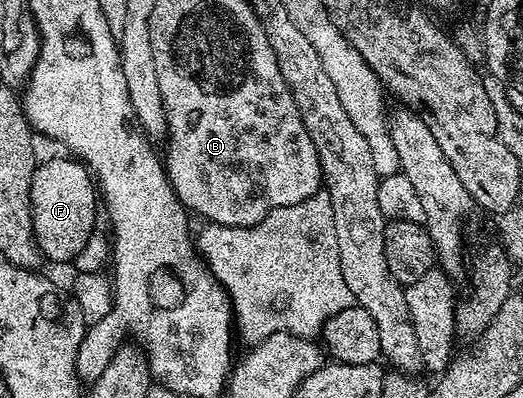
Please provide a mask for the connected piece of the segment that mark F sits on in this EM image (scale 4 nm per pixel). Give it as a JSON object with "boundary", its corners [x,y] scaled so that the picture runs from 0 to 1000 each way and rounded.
{"boundary":[[[143,397],[92,399],[75,412],[61,447],[57,495],[61,497],[61,583],[69,588],[69,611],[76,621],[78,643],[86,653],[101,651],[107,661],[136,663],[157,636],[157,616],[174,595],[184,560],[184,520],[187,530],[187,470],[170,427]]]}

